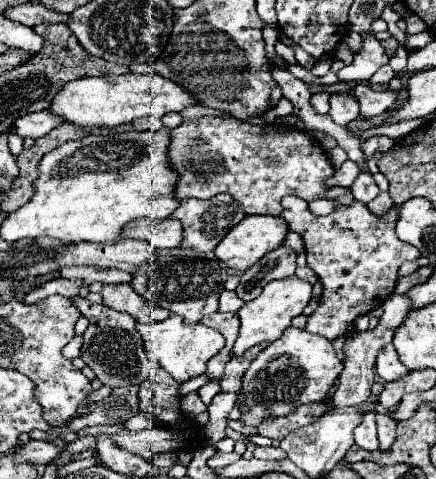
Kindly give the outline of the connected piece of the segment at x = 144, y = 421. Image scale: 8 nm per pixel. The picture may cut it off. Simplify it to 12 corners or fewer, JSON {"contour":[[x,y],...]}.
{"contour":[[136,414],[124,424],[128,430],[154,426],[148,414]]}

